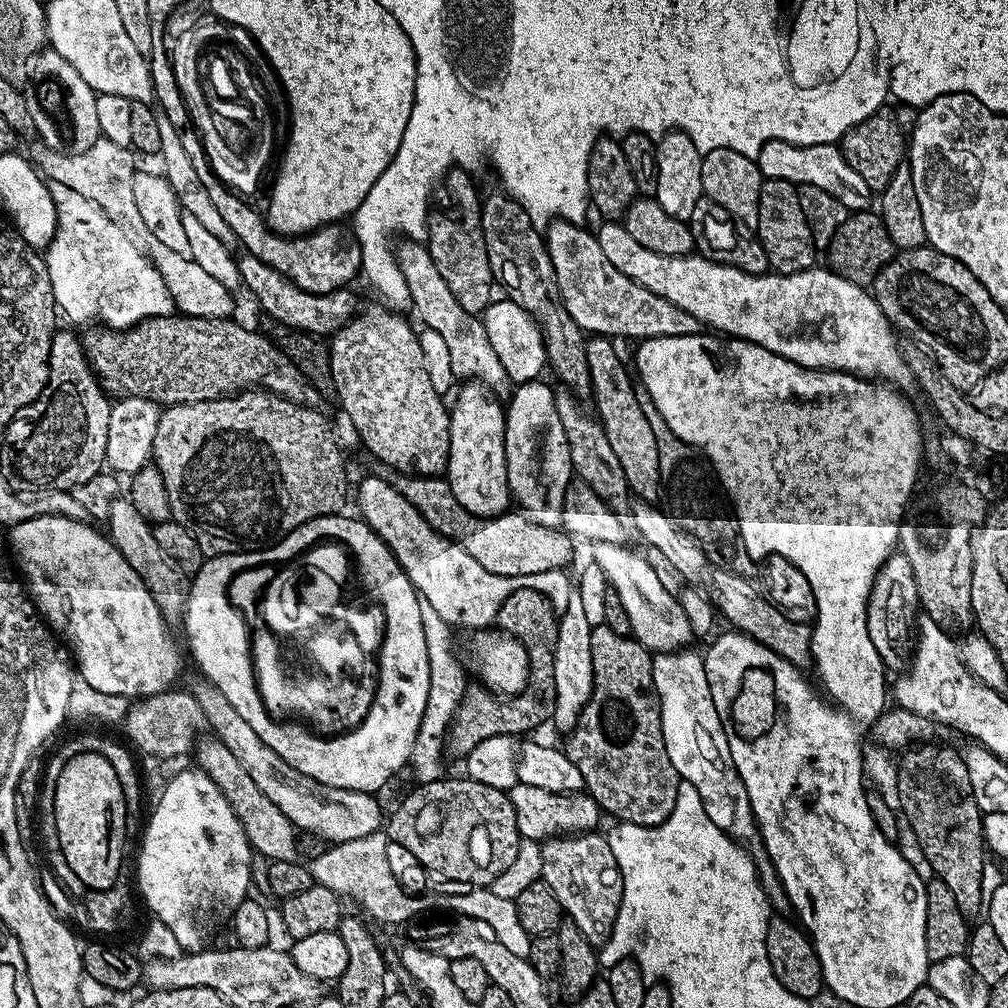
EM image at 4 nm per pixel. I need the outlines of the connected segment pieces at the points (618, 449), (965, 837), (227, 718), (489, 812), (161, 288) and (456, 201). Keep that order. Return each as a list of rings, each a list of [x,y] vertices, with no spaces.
[[[593,335],[585,343],[586,362],[592,379],[590,400],[596,403],[595,415],[604,428],[606,438],[610,438],[610,447],[618,454],[618,462],[622,465],[622,474],[626,474],[628,491],[640,502],[656,502],[662,496],[662,481],[658,466],[658,441],[654,439],[654,429],[646,414],[642,414],[642,406],[638,402],[636,384],[633,373],[624,365],[622,357],[607,336]]]
[[[917,743],[899,757],[897,770],[899,811],[905,821],[908,819],[908,824],[912,827],[917,842],[920,843],[920,852],[924,855],[925,862],[936,871],[933,872],[935,879],[950,886],[954,899],[958,901],[958,910],[962,910],[964,916],[975,918],[979,912],[981,915],[984,908],[982,904],[982,872],[986,863],[984,816],[978,802],[974,802],[974,786],[970,786],[970,770],[966,770],[963,755],[944,744],[936,743]]]
[[[207,682],[199,683],[191,685],[190,691],[198,700],[198,705],[202,706],[209,729],[226,746],[226,750],[238,758],[238,763],[250,773],[250,779],[256,783],[258,790],[262,790],[262,794],[266,794],[266,798],[270,798],[270,802],[274,802],[274,806],[278,806],[278,810],[282,810],[282,814],[286,814],[286,818],[290,818],[292,825],[301,833],[309,832],[333,845],[366,838],[381,831],[386,812],[380,809],[373,793],[326,786],[302,774],[302,770],[294,770],[286,758],[274,754],[274,750],[270,750],[270,746],[254,734],[254,729],[242,719],[242,714],[230,706],[230,700],[222,694],[222,690]]]
[[[441,778],[430,782],[429,784],[420,784],[416,789],[397,806],[386,820],[386,831],[389,841],[401,844],[414,859],[420,864],[425,864],[432,872],[441,872],[439,875],[445,880],[457,880],[458,882],[472,882],[476,886],[488,886],[492,880],[498,878],[504,870],[515,860],[515,856],[519,852],[519,844],[522,839],[518,826],[516,825],[516,815],[514,814],[514,806],[508,798],[508,793],[503,788],[495,788],[494,786],[482,786],[482,782],[474,782],[467,778],[461,780],[448,780],[449,778]]]
[[[49,183],[48,189],[56,207],[56,233],[47,246],[46,259],[57,309],[63,315],[65,312],[76,324],[96,319],[112,330],[133,328],[138,322],[149,320],[151,316],[173,315],[170,290],[166,290],[162,274],[142,251],[141,245],[139,248],[136,245],[139,243],[90,198],[82,198],[82,194],[61,184]]]
[[[454,167],[440,179],[428,210],[426,247],[430,258],[434,258],[434,266],[438,266],[438,274],[450,286],[450,294],[458,298],[458,306],[467,312],[482,314],[494,299],[494,277],[482,230],[482,196],[476,193],[472,175],[471,171]]]

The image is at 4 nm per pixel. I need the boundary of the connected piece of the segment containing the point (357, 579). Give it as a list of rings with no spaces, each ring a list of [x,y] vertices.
[[[316,536],[316,540],[308,540],[304,548],[296,548],[296,552],[291,552],[289,556],[278,557],[278,564],[242,567],[229,589],[227,601],[232,613],[238,614],[242,619],[239,629],[243,633],[243,644],[247,645],[260,630],[270,630],[272,638],[276,640],[308,636],[314,630],[352,628],[354,612],[362,614],[366,606],[372,606],[374,610],[374,606],[381,602],[380,593],[375,587],[362,588],[362,584],[372,584],[372,580],[362,573],[356,548],[352,548],[352,544],[344,540],[344,536]]]

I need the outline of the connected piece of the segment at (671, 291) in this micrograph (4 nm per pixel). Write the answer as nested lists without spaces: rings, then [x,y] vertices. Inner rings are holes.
[[[604,222],[601,225],[598,239],[606,258],[610,258],[610,262],[614,262],[614,266],[618,266],[622,274],[646,286],[646,290],[666,298],[666,302],[672,302],[674,306],[678,306],[678,310],[686,310],[686,314],[699,320],[701,325],[708,327],[709,324],[712,327],[709,329],[717,333],[748,340],[804,368],[850,372],[853,376],[887,382],[900,390],[913,387],[914,379],[904,360],[901,345],[899,343],[896,345],[897,333],[882,314],[875,296],[865,285],[850,282],[827,266],[813,266],[804,272],[785,276],[779,274],[755,276],[729,264],[707,260],[699,254],[687,256],[654,254],[654,250],[638,246],[638,242],[630,238],[623,223]]]

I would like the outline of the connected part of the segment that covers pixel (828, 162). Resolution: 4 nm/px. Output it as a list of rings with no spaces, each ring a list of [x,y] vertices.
[[[771,140],[762,146],[758,157],[761,177],[770,180],[785,180],[797,186],[809,184],[826,190],[826,194],[834,194],[838,202],[849,210],[864,210],[873,203],[874,193],[861,176],[846,162],[836,144],[815,144],[802,146],[801,144],[787,144],[781,140]]]

